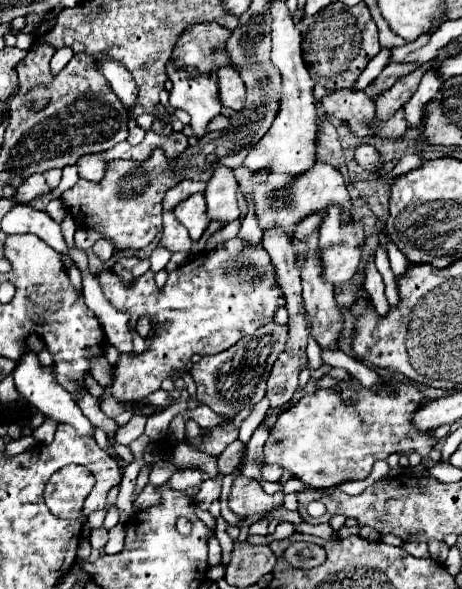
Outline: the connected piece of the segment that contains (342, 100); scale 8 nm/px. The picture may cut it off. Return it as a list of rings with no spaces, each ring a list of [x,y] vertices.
[[[355,88],[333,90],[327,96],[323,96],[321,106],[329,116],[345,120],[351,132],[357,136],[397,138],[407,130],[405,108],[397,110],[397,114],[387,122],[375,122],[373,100],[367,98],[363,90],[355,90]]]

